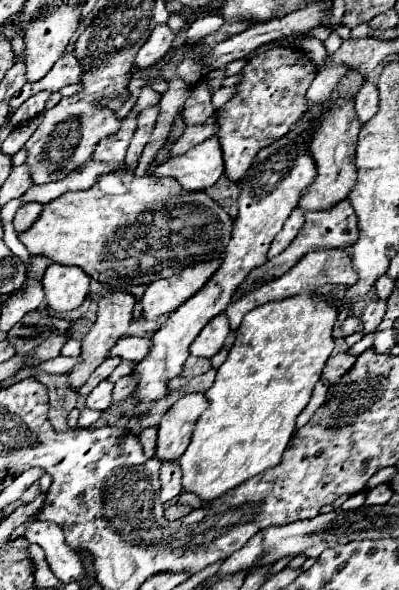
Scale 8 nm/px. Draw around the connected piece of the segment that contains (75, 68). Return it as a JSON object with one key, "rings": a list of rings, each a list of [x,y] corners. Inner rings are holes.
{"rings":[[[65,52],[41,80],[35,83],[26,83],[19,94],[19,98],[29,98],[39,92],[51,92],[51,88],[63,88],[78,83],[83,75],[83,68],[75,56],[75,52]]]}

